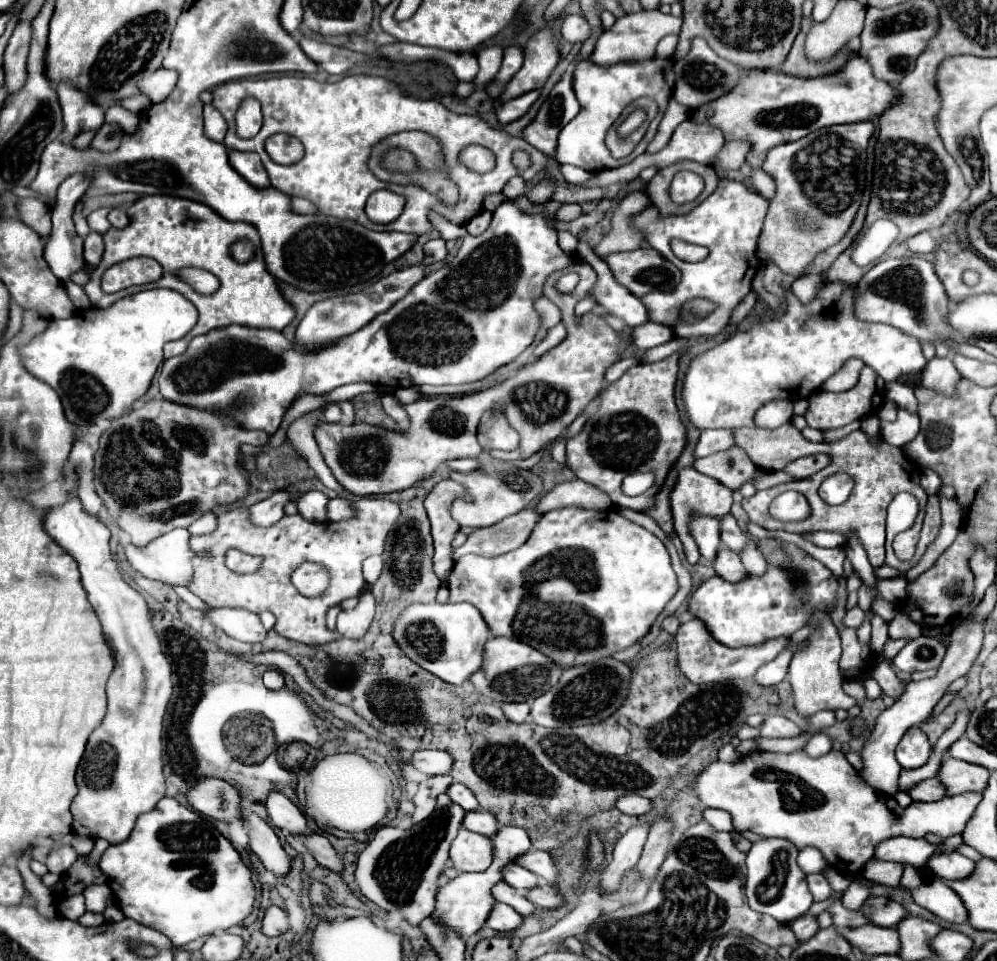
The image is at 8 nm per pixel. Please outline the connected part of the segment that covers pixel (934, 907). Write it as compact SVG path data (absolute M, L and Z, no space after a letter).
M942 881L922 883L918 889L914 889L912 897L920 907L928 909L930 913L940 917L942 921L964 923L968 919L966 907L962 905L960 897L950 887L942 885Z

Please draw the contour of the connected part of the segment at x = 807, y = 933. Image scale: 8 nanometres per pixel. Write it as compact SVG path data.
M804 915L804 917L796 919L796 921L792 921L790 929L796 935L796 939L802 943L802 941L808 941L818 931L818 923L816 923L814 915Z

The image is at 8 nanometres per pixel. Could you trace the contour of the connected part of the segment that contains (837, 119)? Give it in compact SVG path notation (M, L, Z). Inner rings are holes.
M852 55L840 73L818 79L796 79L780 71L744 71L742 85L738 89L732 89L726 97L720 97L712 105L696 111L692 119L710 121L712 125L724 129L726 141L746 139L752 143L754 151L760 153L776 145L802 139L822 127L870 121L890 107L894 97L894 87L872 77L870 65L866 65L862 57ZM706 109L712 111L712 117L704 115Z

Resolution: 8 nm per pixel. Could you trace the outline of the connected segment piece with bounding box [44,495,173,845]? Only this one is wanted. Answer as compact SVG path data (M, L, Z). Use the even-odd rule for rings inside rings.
M70 495L66 503L44 513L44 529L78 563L88 601L102 621L104 635L116 659L106 687L108 711L102 723L92 731L76 771L78 795L70 805L74 831L90 839L106 839L110 845L120 845L130 837L136 817L152 811L166 791L160 737L162 715L173 691L172 661L160 649L144 597L136 593L116 569L108 545L108 527L96 515L90 515L76 495Z

